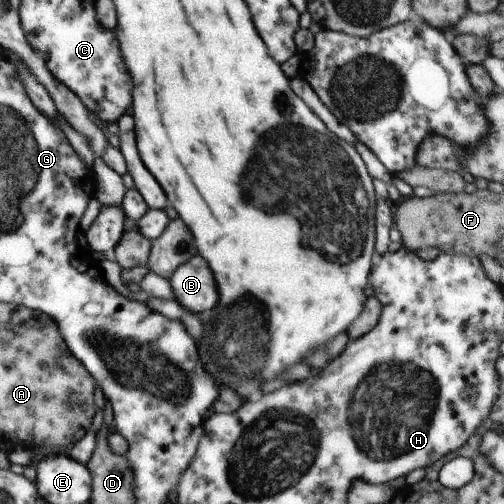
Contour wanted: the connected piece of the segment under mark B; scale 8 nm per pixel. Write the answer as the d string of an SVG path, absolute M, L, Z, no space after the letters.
M193 256L169 276L172 300L187 311L199 314L218 304L217 282L201 256Z

